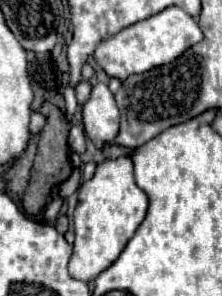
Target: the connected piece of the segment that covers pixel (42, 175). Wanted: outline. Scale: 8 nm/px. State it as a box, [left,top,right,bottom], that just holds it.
[23,102,73,214]

